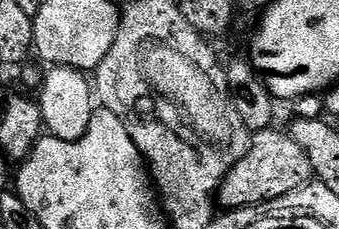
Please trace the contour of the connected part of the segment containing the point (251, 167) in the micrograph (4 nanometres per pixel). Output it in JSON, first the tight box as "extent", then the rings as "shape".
{"extent":[216,127,311,210],"shape":[[[271,127],[253,134],[250,138],[250,150],[228,171],[216,192],[217,204],[223,210],[252,208],[266,201],[280,199],[290,192],[307,184],[311,180],[310,164],[300,147],[291,139],[289,132]]]}

